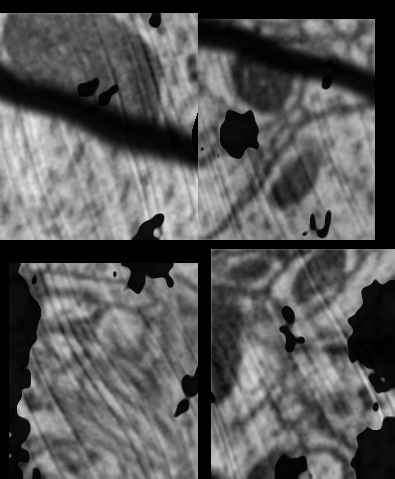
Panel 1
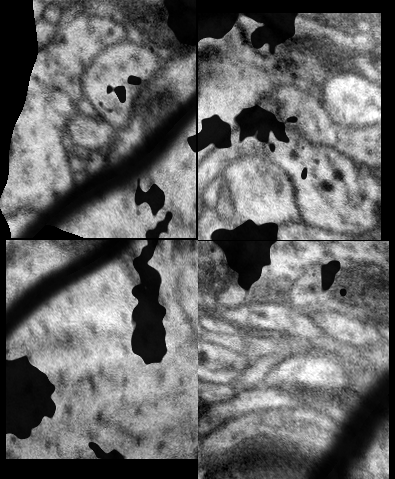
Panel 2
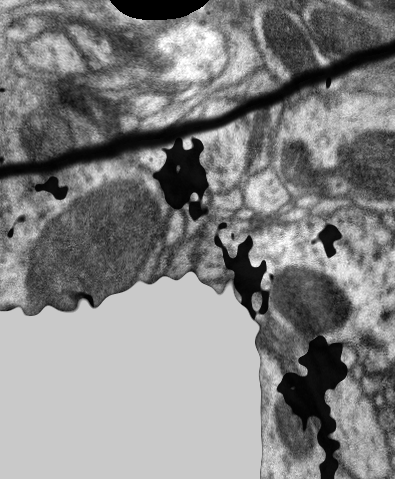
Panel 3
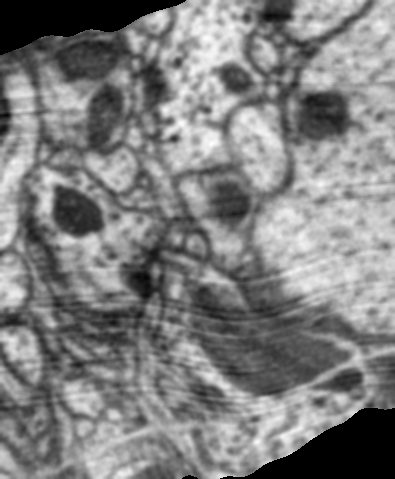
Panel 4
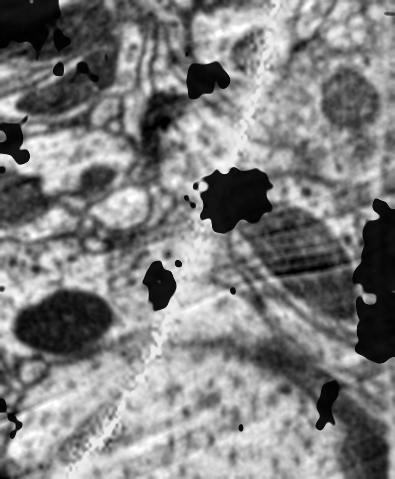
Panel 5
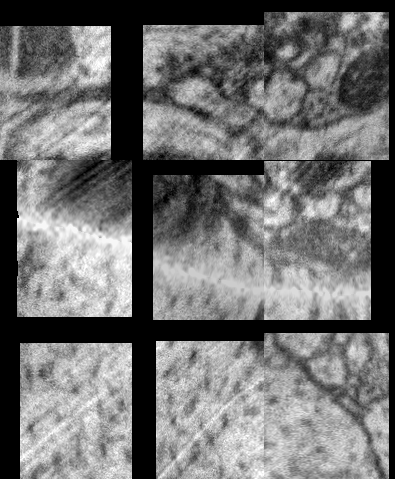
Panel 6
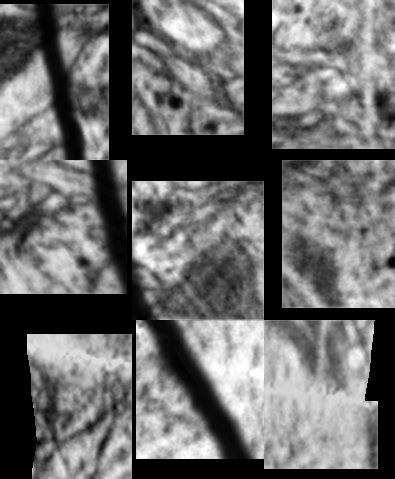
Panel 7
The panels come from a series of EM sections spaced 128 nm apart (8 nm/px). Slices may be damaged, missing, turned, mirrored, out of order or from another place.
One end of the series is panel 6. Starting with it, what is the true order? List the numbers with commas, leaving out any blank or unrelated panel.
6, 2, 7, 4, 1, 3, 5

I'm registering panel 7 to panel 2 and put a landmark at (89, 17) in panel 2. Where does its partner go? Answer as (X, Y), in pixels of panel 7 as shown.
(81, 221)

